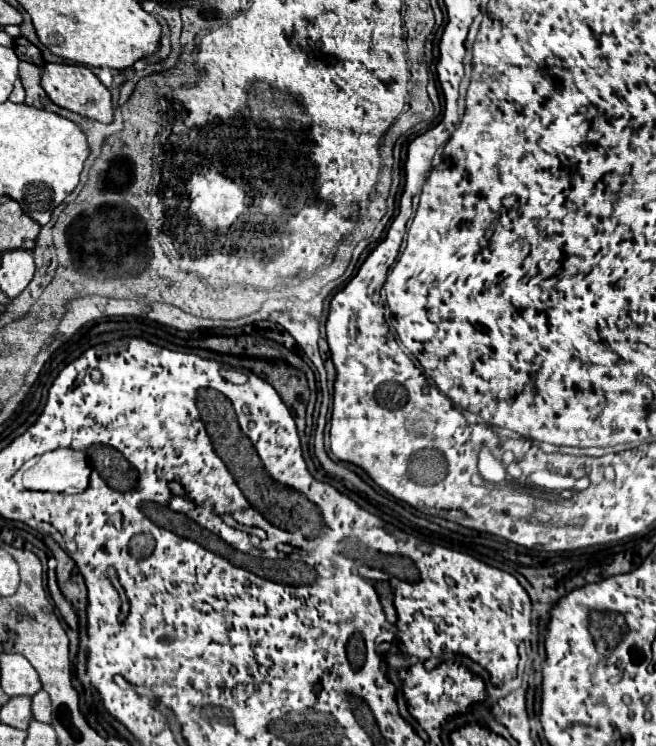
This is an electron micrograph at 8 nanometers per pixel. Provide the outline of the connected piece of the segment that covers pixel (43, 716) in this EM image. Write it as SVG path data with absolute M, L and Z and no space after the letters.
M39 691L39 693L33 695L33 715L41 723L53 725L53 719L51 719L51 701L49 701L49 695L45 691Z

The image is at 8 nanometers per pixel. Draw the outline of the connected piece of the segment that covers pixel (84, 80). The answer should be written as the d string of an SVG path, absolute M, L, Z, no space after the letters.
M47 63L43 65L43 79L41 85L49 99L65 107L69 111L75 111L83 117L101 121L101 123L111 123L113 121L113 101L109 89L99 81L99 77L85 65L67 65L67 63Z

